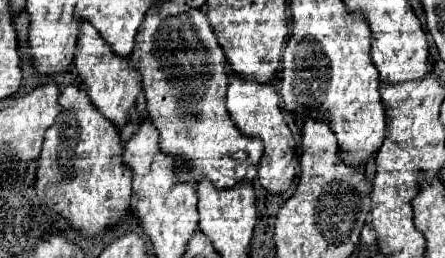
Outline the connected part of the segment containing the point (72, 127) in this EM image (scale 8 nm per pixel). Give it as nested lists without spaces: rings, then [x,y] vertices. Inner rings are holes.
[[[68,84],[62,88],[58,96],[58,104],[62,106],[62,112],[58,114],[58,122],[46,130],[42,154],[38,158],[38,172],[36,172],[36,192],[42,204],[50,206],[54,212],[62,214],[70,224],[84,234],[98,238],[108,226],[118,224],[120,216],[130,208],[132,200],[132,170],[124,164],[124,146],[118,134],[118,128],[114,122],[110,122],[104,114],[98,112],[98,108],[90,102],[90,96],[86,94],[86,88]]]

